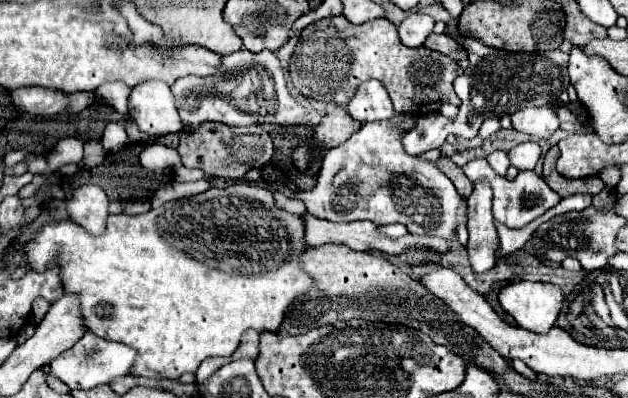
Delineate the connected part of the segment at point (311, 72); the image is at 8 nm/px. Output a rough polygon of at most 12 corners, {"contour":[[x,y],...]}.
{"contour":[[388,19],[308,25],[290,77],[348,105],[378,79],[394,111],[460,105],[456,61],[402,45]]}

